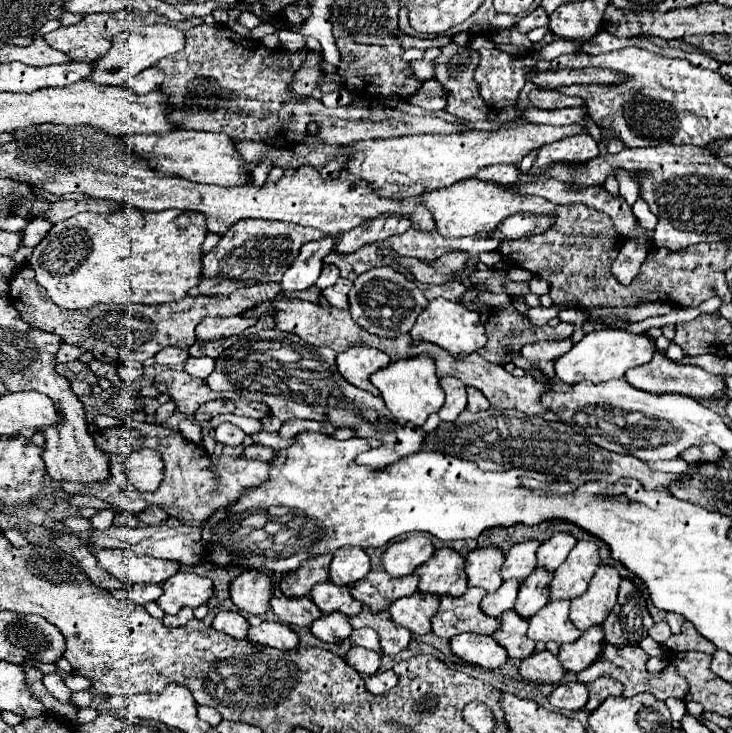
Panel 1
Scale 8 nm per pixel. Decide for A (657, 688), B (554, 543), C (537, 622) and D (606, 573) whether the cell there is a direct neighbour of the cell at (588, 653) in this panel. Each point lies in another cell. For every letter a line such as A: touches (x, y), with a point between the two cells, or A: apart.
A: touches (592, 662)
B: apart
C: touches (573, 641)
D: touches (591, 626)

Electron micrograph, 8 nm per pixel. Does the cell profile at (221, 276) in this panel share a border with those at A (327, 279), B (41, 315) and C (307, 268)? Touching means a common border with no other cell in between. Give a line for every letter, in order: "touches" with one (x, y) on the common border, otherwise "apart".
A: apart
B: touches (235, 291)
C: touches (298, 254)

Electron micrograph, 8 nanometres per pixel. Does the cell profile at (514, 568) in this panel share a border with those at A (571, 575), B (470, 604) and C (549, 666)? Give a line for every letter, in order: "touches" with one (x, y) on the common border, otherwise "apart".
A: apart
B: apart
C: apart

